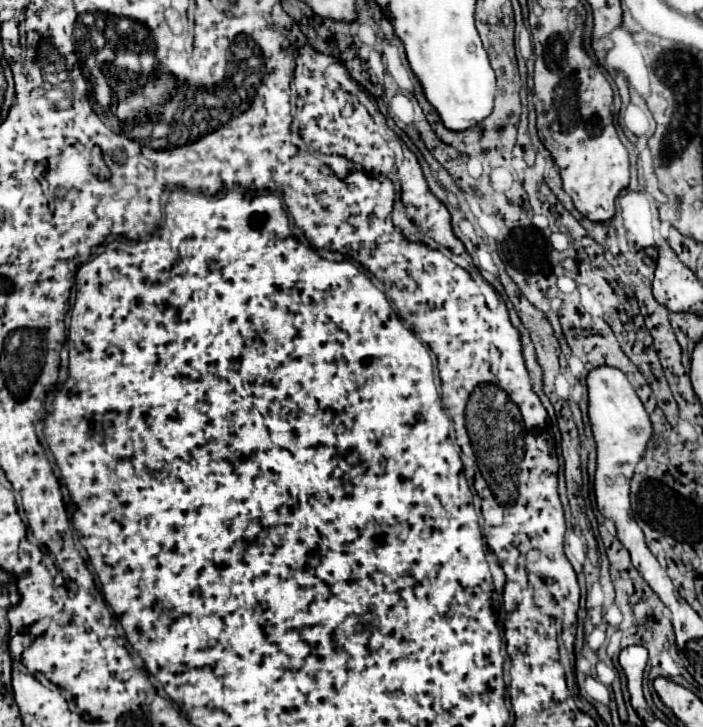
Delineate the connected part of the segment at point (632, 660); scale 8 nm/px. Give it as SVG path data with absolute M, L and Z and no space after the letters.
M640 645L626 646L620 656L618 656L618 664L626 674L628 680L628 692L630 692L630 702L634 710L644 710L646 708L646 700L642 694L643 673L648 661L647 649Z

